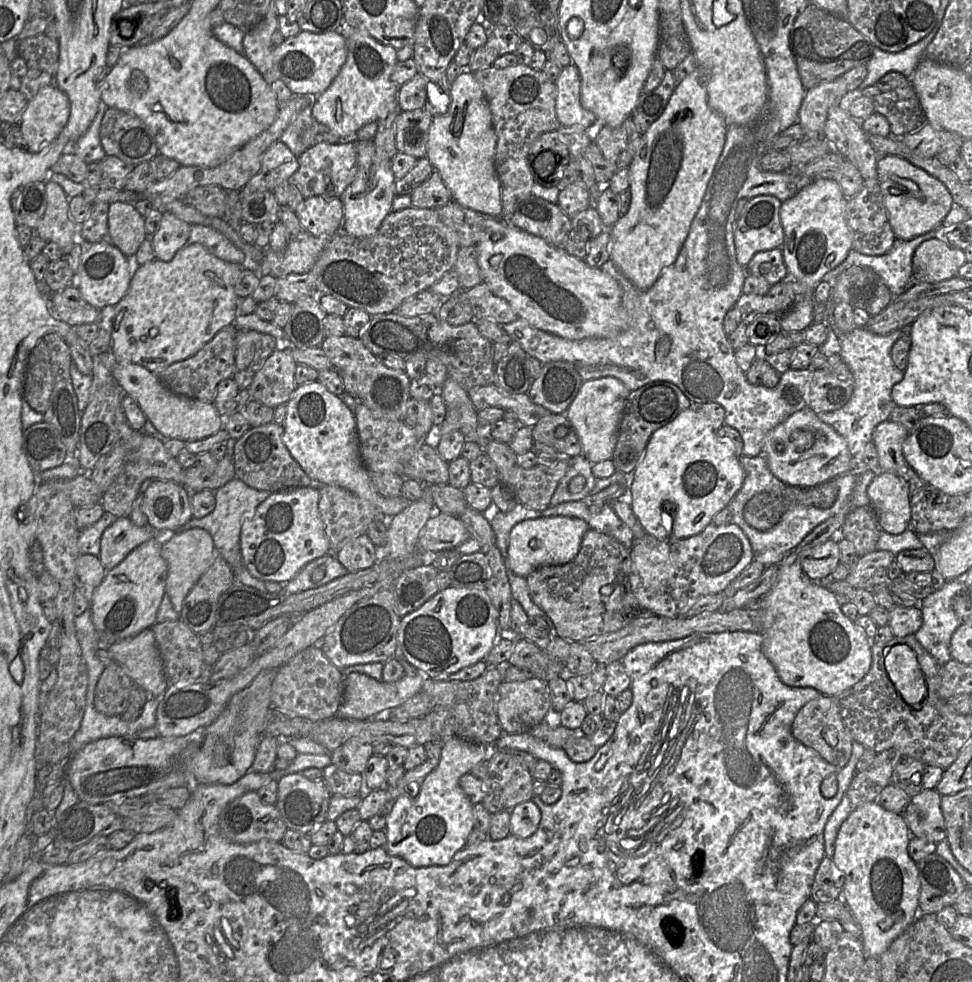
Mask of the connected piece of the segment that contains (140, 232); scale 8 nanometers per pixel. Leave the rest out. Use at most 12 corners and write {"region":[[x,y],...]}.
{"region":[[130,202],[111,203],[111,243],[134,256],[147,238],[144,217]]}

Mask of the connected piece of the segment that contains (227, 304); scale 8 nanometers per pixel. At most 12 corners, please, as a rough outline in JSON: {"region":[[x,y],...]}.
{"region":[[199,243],[101,310],[117,363],[158,374],[237,313],[246,267]]}

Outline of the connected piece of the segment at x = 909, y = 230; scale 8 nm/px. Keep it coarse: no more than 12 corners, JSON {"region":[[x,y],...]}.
{"region":[[900,156],[877,178],[895,236],[939,228],[954,204],[945,185]]}

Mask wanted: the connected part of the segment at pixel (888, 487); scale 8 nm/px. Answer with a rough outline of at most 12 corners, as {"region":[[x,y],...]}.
{"region":[[876,474],[867,495],[881,529],[908,529],[908,487],[897,474]]}

